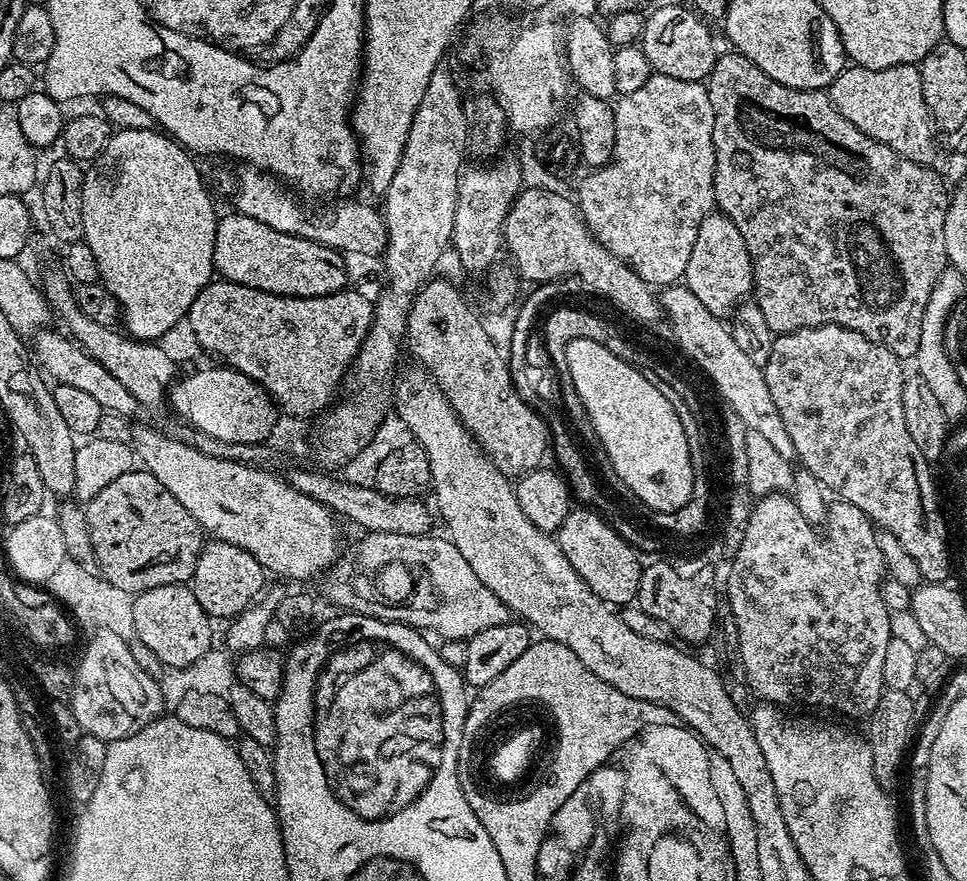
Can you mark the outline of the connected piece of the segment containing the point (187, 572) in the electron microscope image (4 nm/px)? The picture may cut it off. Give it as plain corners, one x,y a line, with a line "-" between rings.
133,470
110,482
96,497
87,501
84,513
96,560
100,563
100,576
116,587
117,593
139,594
154,590
154,586
167,584
188,584
192,579
200,551
206,543
206,533
193,518
190,510
154,478
147,470

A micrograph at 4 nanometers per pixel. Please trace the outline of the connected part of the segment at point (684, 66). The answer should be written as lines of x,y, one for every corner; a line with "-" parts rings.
664,4
652,13
649,11
638,43
646,58
650,58
655,75
682,78
682,82
704,82
714,70
718,47
712,41
708,29
711,27
691,8
680,4

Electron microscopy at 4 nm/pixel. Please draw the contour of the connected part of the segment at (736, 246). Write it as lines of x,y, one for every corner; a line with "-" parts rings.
714,210
702,220
694,249
684,271
684,285
702,301
702,304
719,317
729,315
753,291
753,268
749,251
738,226
724,213

